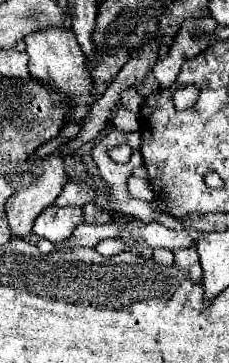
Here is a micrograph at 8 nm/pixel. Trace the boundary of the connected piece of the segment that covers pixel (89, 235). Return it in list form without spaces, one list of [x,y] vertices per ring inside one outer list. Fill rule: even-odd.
[[[115,217],[113,223],[107,225],[79,225],[67,241],[57,243],[57,251],[61,249],[75,249],[75,247],[95,247],[103,239],[117,237],[117,223],[125,223],[127,217]]]

